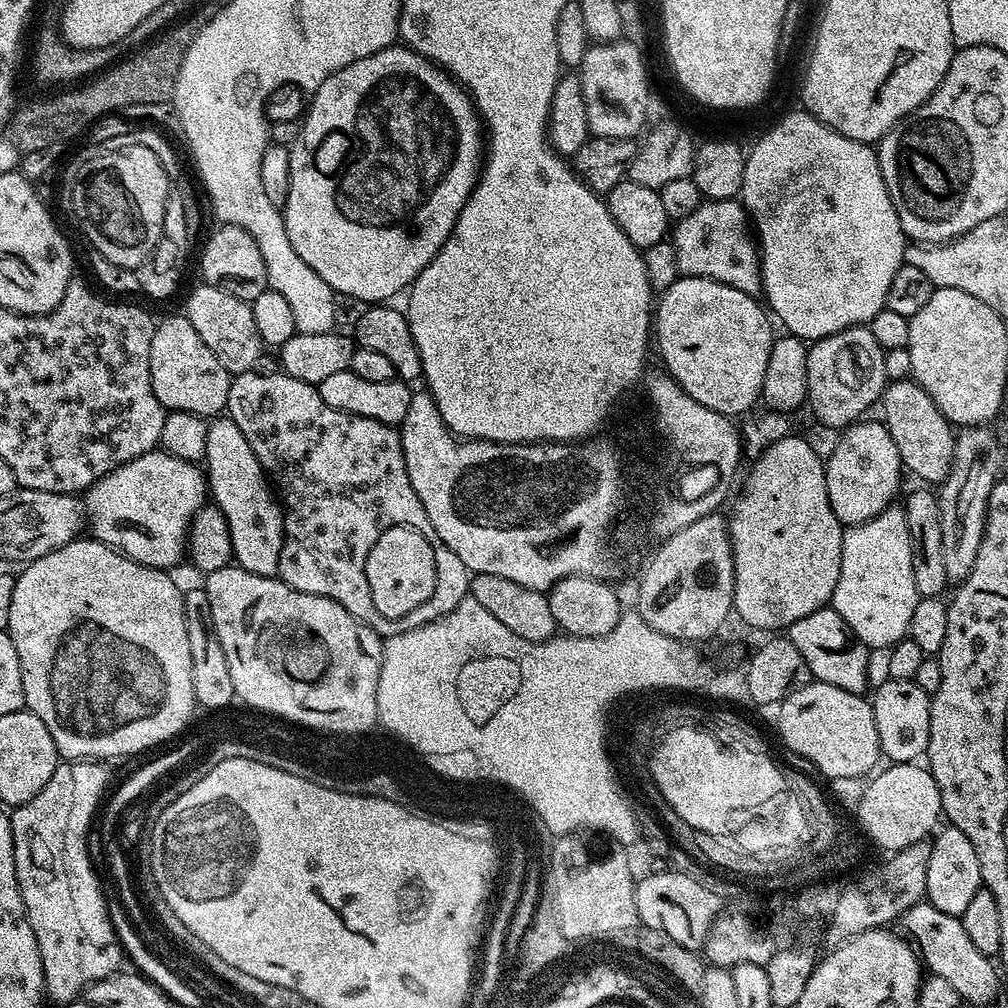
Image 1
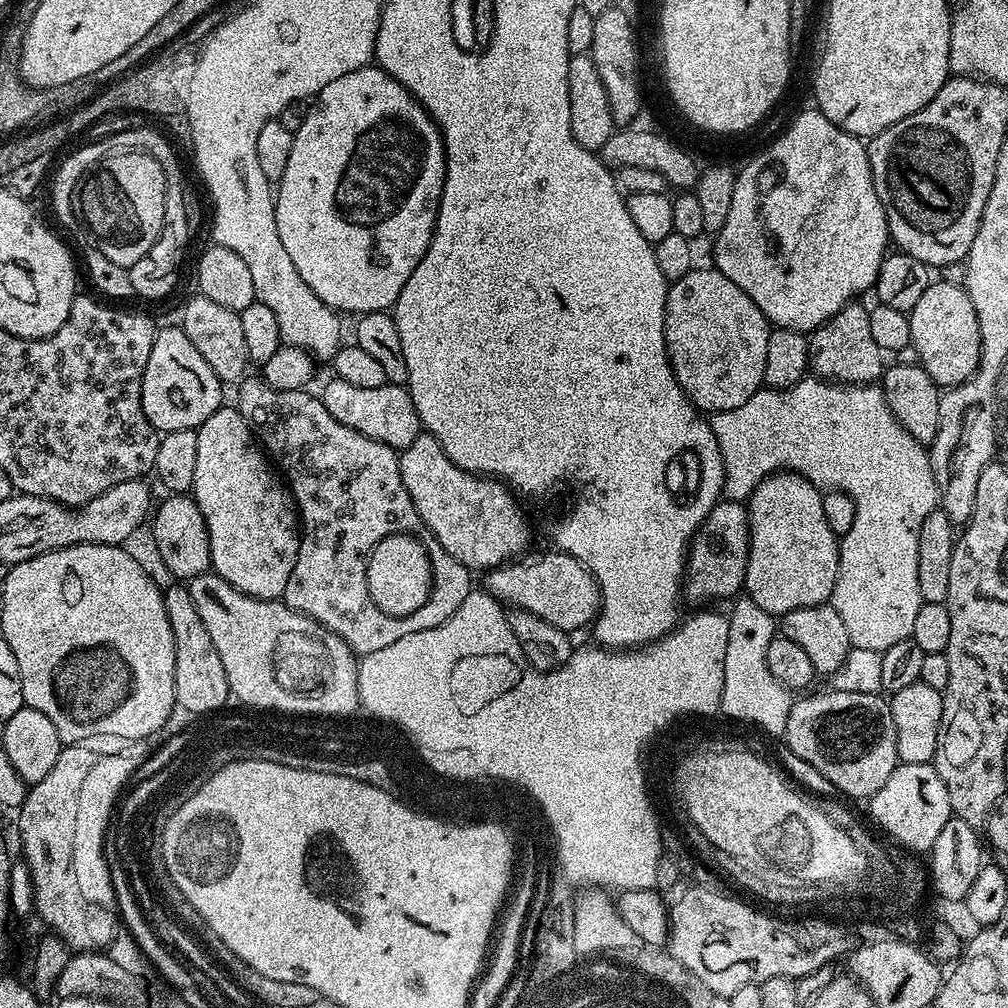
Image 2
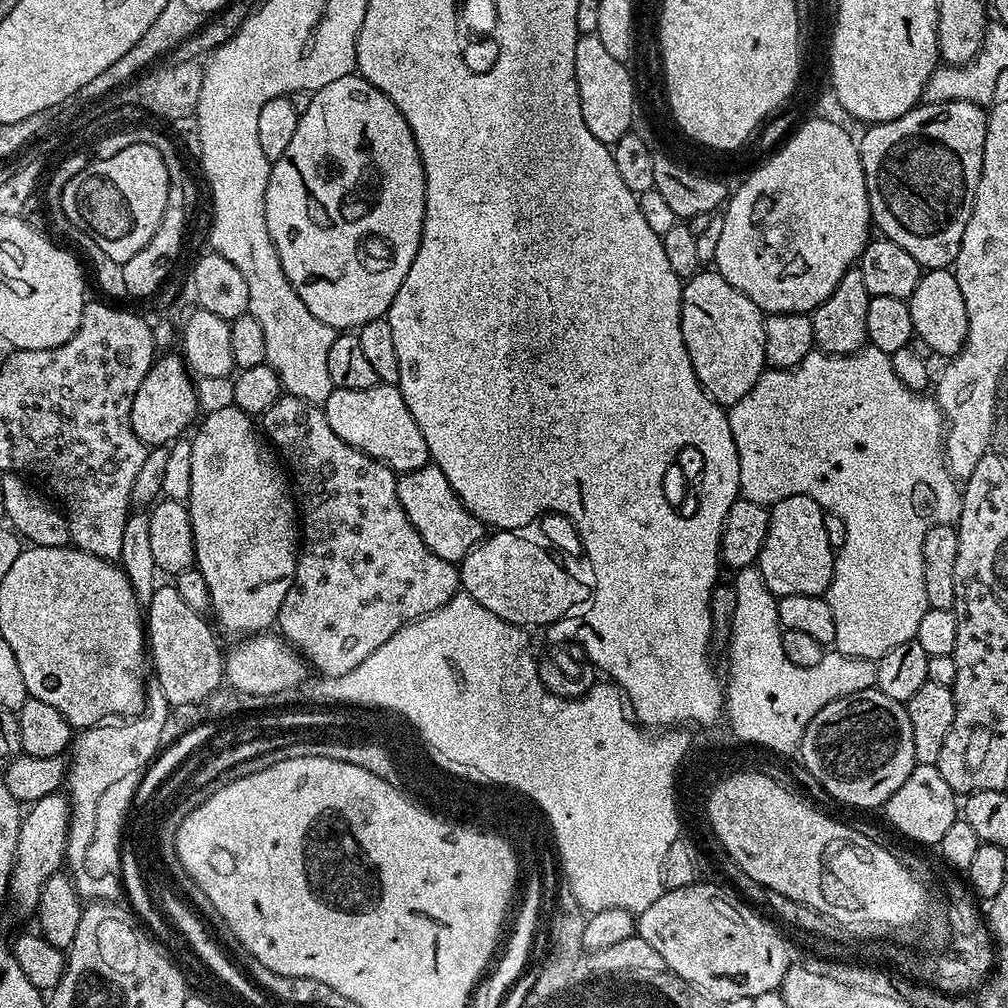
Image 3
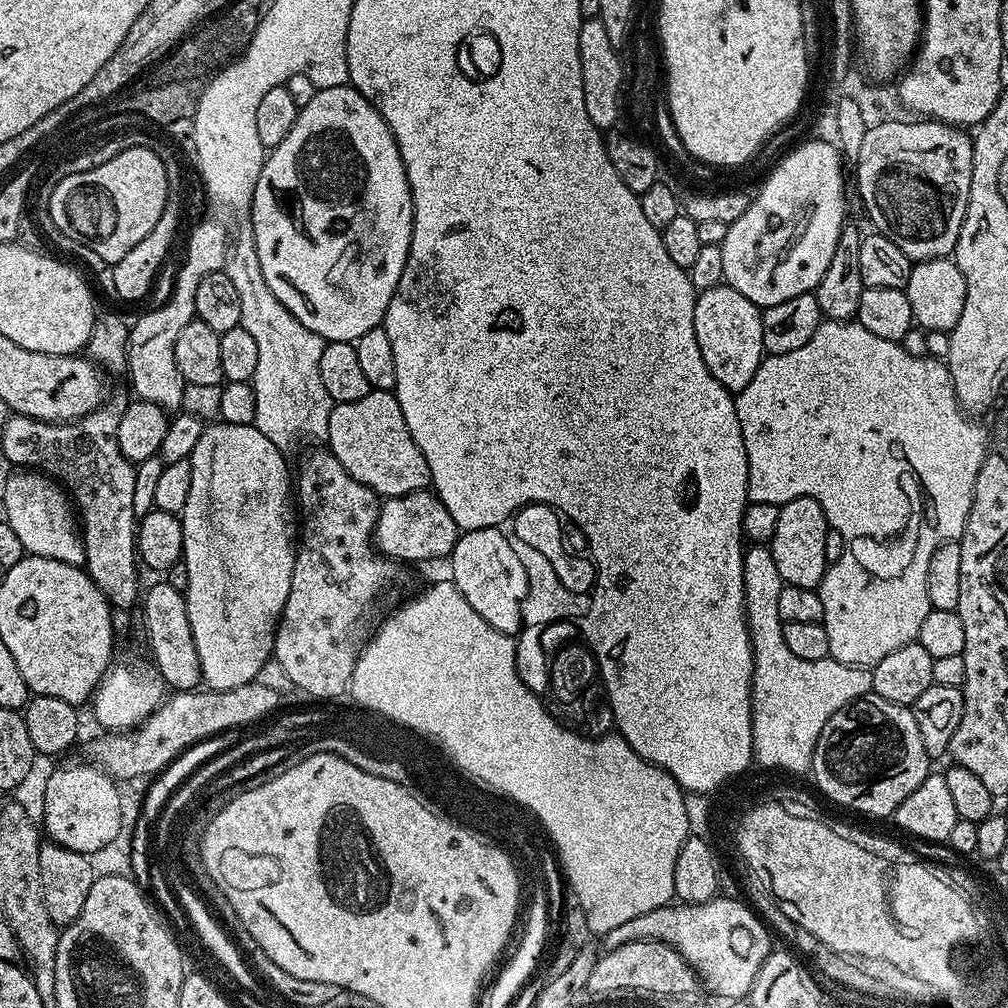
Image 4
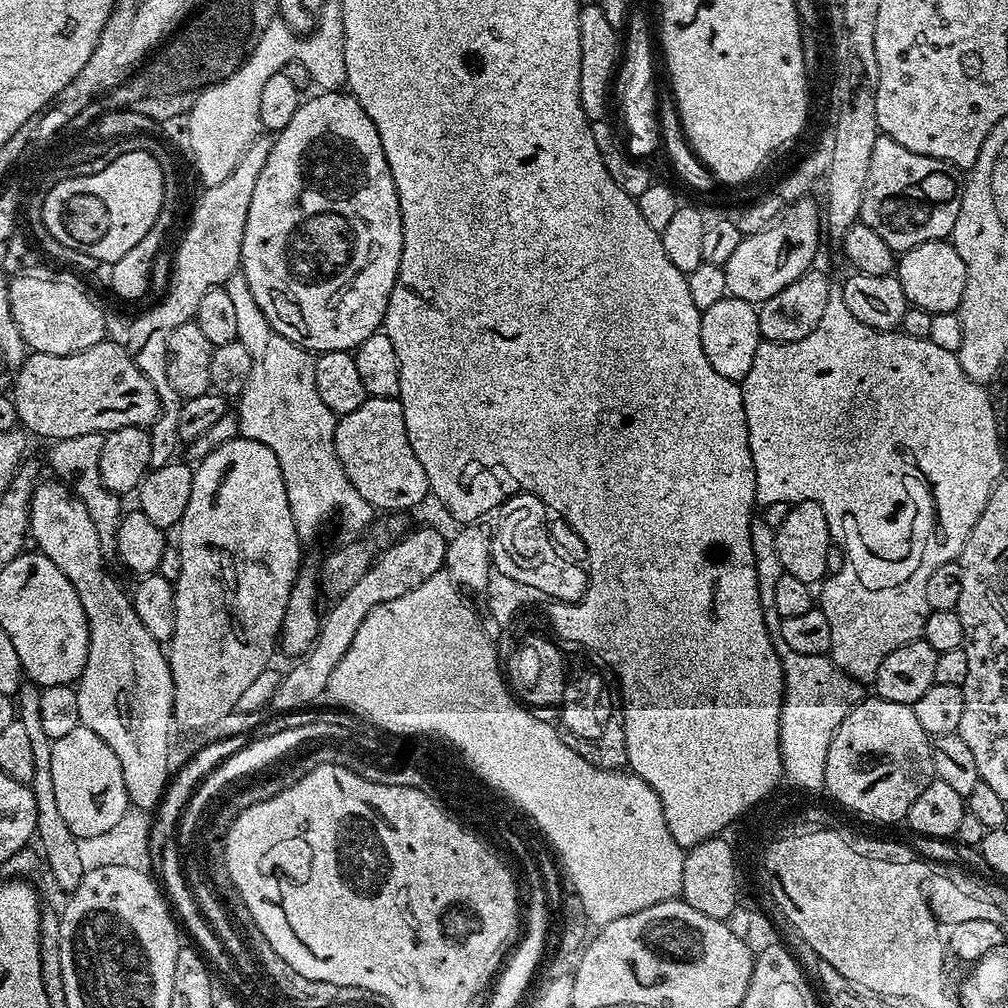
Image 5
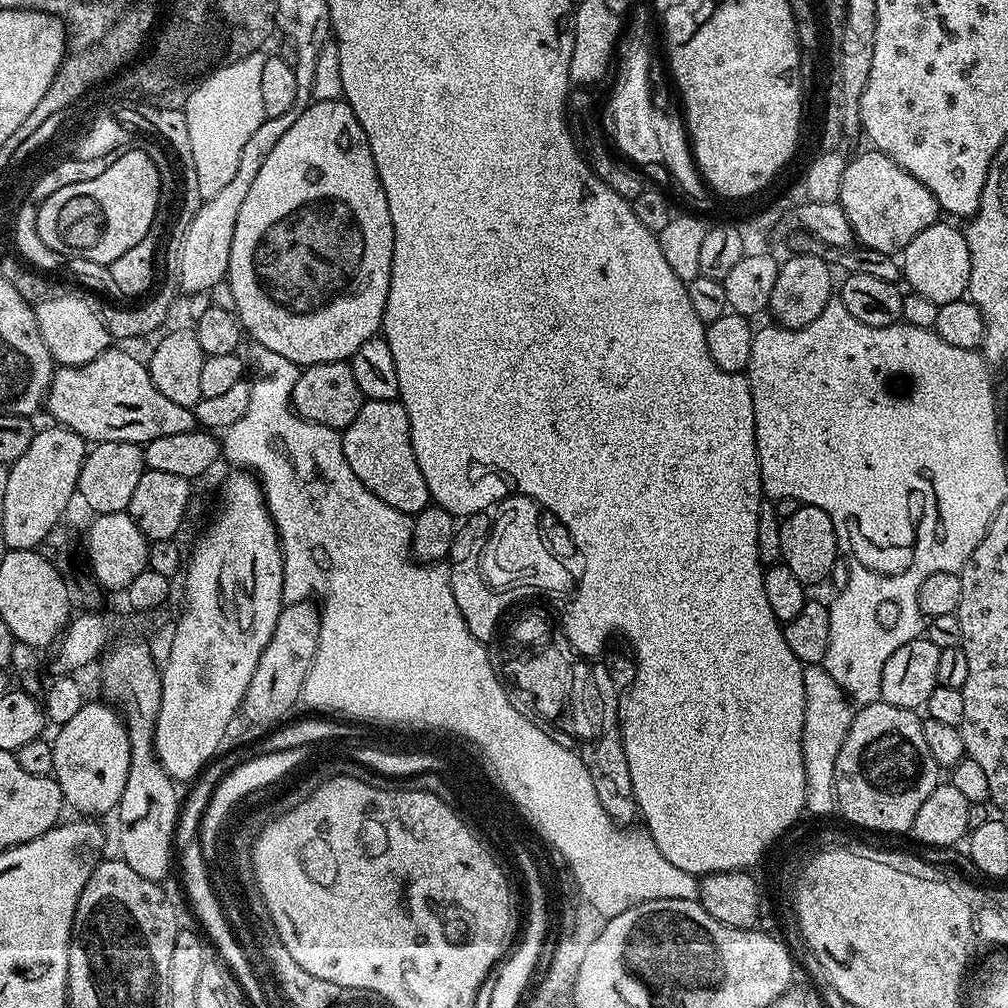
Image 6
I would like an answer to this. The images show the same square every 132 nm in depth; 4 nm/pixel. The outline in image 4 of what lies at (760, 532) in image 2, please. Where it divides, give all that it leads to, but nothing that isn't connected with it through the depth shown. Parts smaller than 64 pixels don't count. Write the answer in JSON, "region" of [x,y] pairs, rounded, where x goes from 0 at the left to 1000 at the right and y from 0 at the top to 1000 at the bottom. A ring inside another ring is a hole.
{"region":[[[797,492],[774,501],[772,522],[766,531],[764,543],[768,550],[768,562],[772,562],[772,569],[779,579],[813,584],[813,576],[823,563],[818,551],[821,526],[821,515],[808,494]]]}

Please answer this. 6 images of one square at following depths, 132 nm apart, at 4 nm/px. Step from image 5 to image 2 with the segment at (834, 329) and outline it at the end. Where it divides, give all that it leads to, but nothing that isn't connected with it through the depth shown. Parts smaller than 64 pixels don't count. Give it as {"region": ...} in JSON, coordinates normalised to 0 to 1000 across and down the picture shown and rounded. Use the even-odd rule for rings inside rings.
{"region":[[[800,371],[783,385],[755,384],[753,389],[740,395],[740,399],[736,399],[736,403],[732,403],[728,407],[705,410],[704,420],[710,432],[712,446],[716,446],[716,458],[718,459],[716,488],[721,495],[741,497],[748,485],[767,468],[802,466],[798,464],[813,464],[812,480],[814,485],[832,486],[845,493],[849,503],[847,516],[842,528],[837,530],[833,536],[833,561],[831,562],[831,573],[827,577],[825,586],[824,601],[827,605],[831,605],[831,613],[835,613],[835,617],[839,621],[839,629],[843,629],[846,643],[867,645],[875,649],[883,641],[887,641],[887,637],[902,634],[907,625],[907,613],[911,610],[915,598],[911,585],[911,530],[915,526],[915,518],[919,518],[919,510],[930,507],[933,487],[929,484],[928,471],[925,469],[923,452],[918,441],[911,439],[887,415],[883,403],[879,403],[876,384],[869,381],[830,381],[815,377],[809,371]]]}

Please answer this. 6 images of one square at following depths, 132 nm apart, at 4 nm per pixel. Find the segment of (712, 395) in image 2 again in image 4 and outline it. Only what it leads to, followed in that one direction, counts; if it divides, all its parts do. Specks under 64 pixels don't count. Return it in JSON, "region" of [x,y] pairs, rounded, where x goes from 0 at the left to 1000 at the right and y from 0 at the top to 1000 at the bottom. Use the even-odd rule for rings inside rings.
{"region":[[[715,281],[707,286],[697,287],[691,293],[688,304],[688,331],[692,335],[692,347],[696,347],[696,359],[700,359],[700,367],[716,379],[716,383],[723,389],[729,391],[748,375],[752,363],[758,358],[759,347],[756,339],[756,310],[750,305],[744,296],[736,296],[732,288],[728,288],[723,282]]]}

